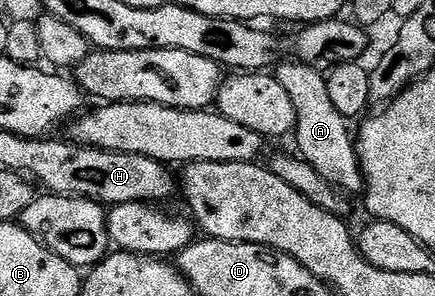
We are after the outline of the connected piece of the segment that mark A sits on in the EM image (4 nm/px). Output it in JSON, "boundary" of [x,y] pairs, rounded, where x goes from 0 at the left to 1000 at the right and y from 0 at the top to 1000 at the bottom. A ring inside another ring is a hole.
{"boundary":[[[676,196],[644,213],[630,233],[628,253],[646,277],[646,291],[655,291],[655,307],[674,338],[678,375],[674,470],[687,497],[685,524],[701,547],[710,547],[710,561],[720,561],[720,574],[729,574],[729,588],[738,588],[747,615],[756,615],[782,649],[832,652],[839,625],[834,578],[825,571],[821,486],[811,470],[809,436],[807,446],[798,436],[805,432],[802,409],[784,385],[775,385],[775,368],[766,361],[766,341],[756,331],[749,253],[733,230],[715,230]]]}

